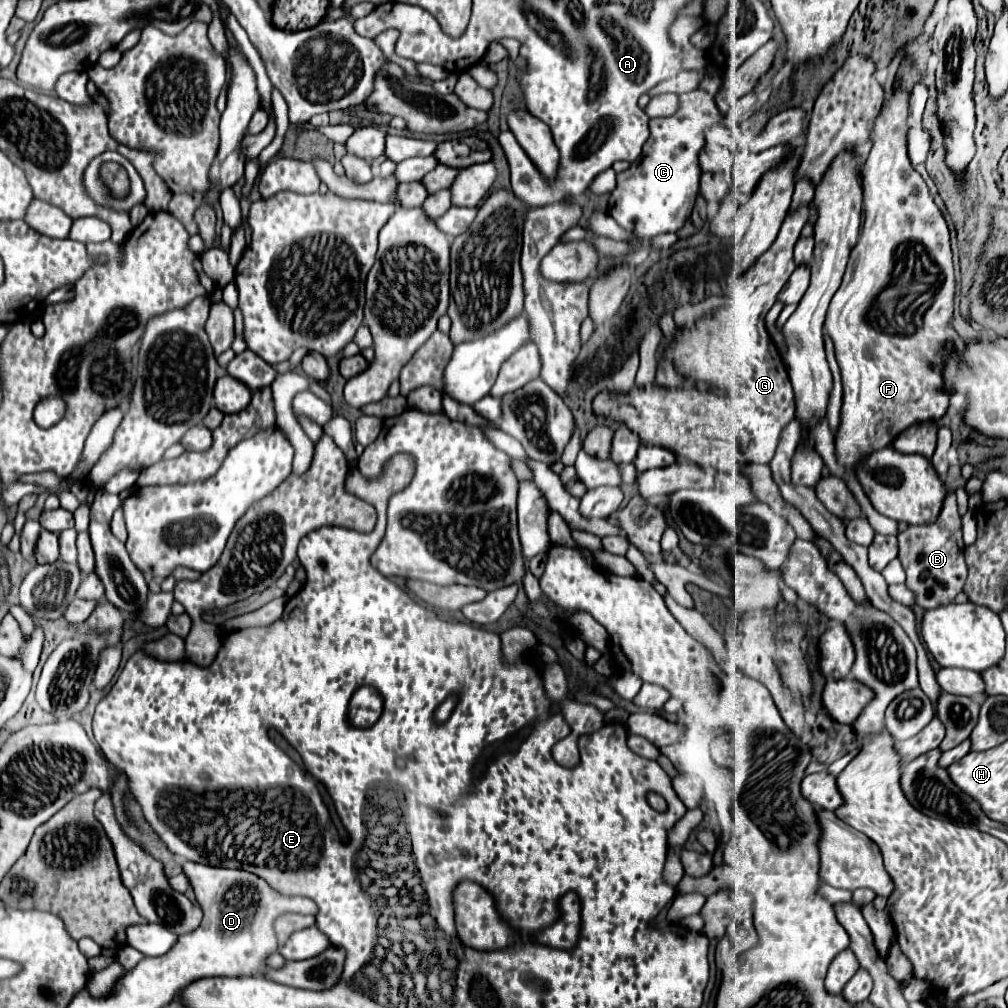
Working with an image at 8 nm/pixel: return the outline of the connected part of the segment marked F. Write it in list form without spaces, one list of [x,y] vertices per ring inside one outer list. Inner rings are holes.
[[[897,89],[883,105],[873,133],[873,149],[863,165],[863,209],[865,223],[861,229],[861,237],[851,251],[851,259],[843,277],[841,287],[831,299],[825,331],[835,343],[835,357],[841,369],[843,381],[843,405],[841,405],[841,423],[835,431],[835,457],[839,465],[855,471],[855,467],[873,451],[889,447],[899,433],[917,423],[933,421],[937,423],[949,409],[951,393],[945,389],[945,379],[941,375],[943,365],[951,357],[955,347],[955,337],[949,331],[953,319],[953,303],[955,303],[955,271],[951,259],[949,245],[949,227],[943,219],[943,213],[935,205],[929,187],[923,177],[913,169],[907,157],[907,117],[909,117],[909,93]],[[905,245],[905,255],[913,257],[913,263],[927,261],[929,275],[933,275],[933,303],[923,315],[923,323],[927,329],[891,329],[895,317],[891,311],[881,309],[879,295],[893,283],[895,271],[895,255],[897,249]]]

